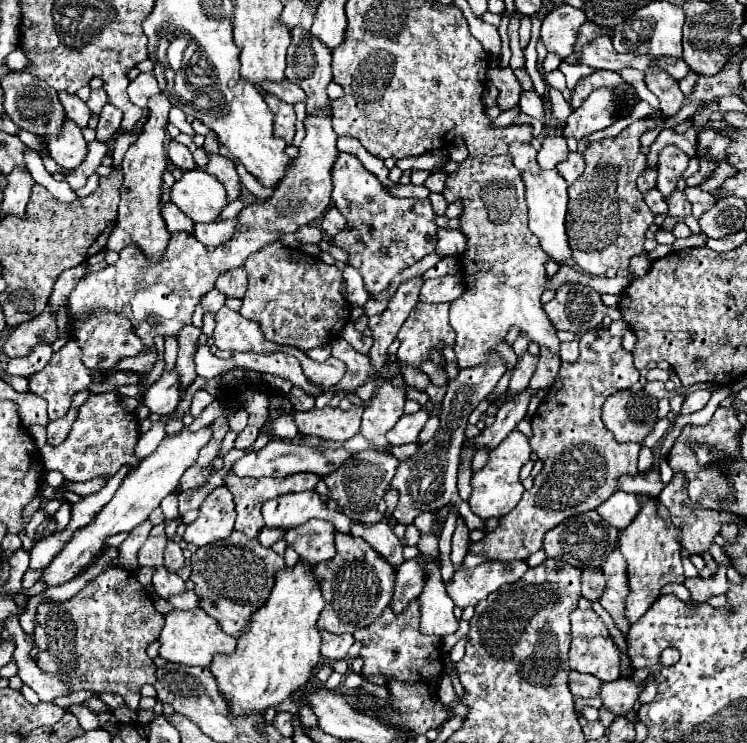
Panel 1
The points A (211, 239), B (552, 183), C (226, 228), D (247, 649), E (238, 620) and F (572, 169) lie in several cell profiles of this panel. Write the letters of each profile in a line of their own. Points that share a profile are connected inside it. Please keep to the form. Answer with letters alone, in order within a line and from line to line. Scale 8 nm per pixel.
A C
B
D
E
F

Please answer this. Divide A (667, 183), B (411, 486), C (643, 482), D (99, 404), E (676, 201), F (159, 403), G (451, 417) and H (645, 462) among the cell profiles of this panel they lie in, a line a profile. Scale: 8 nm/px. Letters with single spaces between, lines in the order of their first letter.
A
B G
C
D
E
F
H

